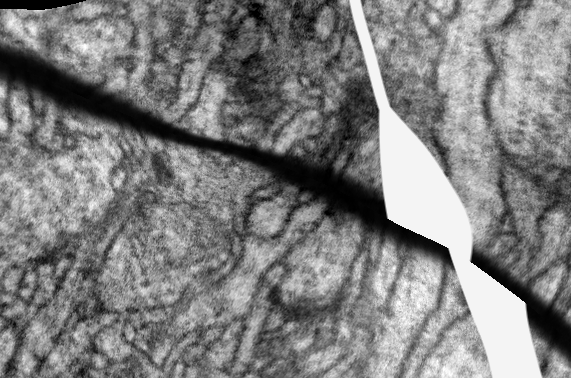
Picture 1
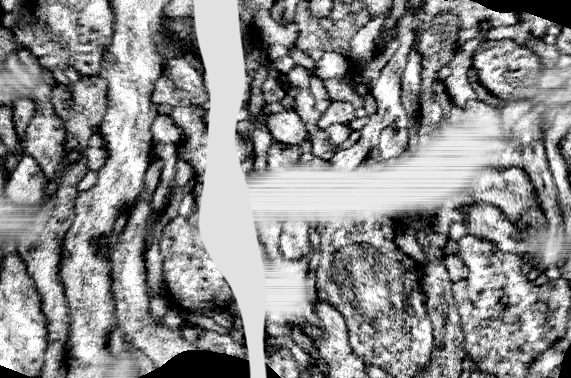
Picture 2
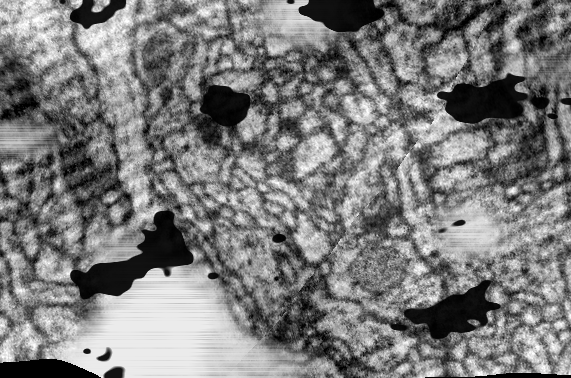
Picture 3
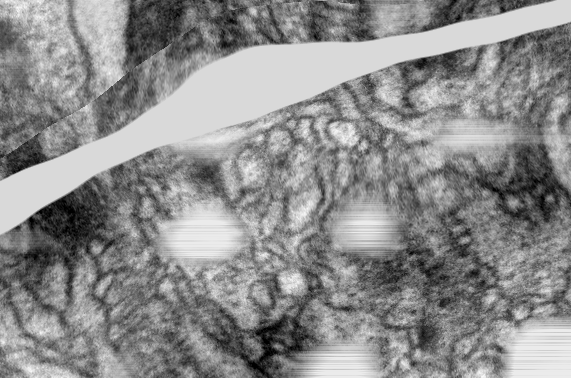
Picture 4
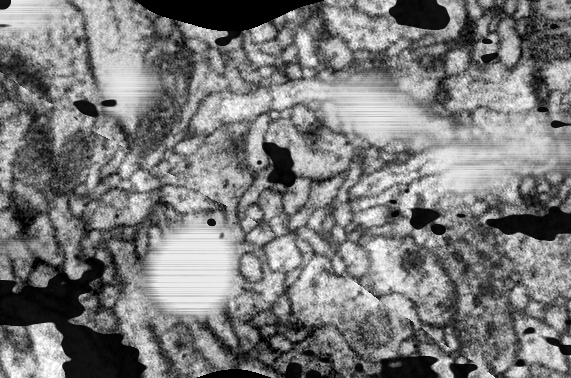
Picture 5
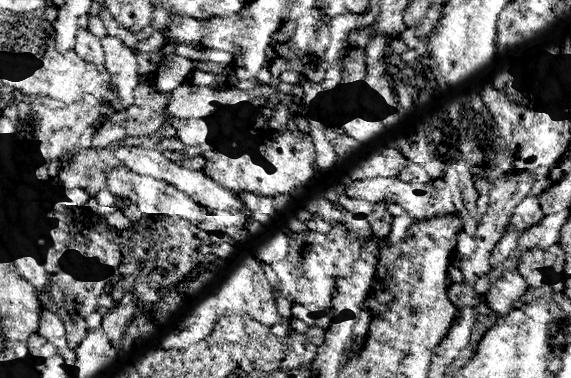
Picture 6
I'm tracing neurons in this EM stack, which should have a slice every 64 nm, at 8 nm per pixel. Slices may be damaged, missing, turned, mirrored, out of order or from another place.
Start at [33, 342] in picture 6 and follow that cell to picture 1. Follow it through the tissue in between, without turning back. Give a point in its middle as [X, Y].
[14, 279]

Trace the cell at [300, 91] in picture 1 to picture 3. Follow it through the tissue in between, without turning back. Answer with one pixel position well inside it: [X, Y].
[275, 46]

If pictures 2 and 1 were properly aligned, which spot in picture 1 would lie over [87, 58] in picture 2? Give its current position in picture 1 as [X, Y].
[514, 135]

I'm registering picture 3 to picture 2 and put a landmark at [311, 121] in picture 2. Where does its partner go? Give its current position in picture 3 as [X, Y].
[264, 111]

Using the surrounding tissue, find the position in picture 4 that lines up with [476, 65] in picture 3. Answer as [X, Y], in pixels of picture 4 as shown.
[479, 78]

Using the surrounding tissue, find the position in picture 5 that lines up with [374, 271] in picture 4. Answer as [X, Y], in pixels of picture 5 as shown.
[401, 247]

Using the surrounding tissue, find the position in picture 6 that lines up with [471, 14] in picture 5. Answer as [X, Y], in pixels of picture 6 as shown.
[102, 8]

